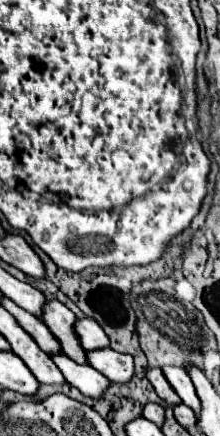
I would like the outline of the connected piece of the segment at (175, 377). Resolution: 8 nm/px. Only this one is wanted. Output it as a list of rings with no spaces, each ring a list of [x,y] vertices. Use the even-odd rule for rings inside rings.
[[[163,366],[163,374],[169,380],[169,384],[175,388],[175,392],[181,396],[183,404],[187,404],[195,414],[199,414],[199,396],[195,394],[195,386],[187,370],[177,366]]]

